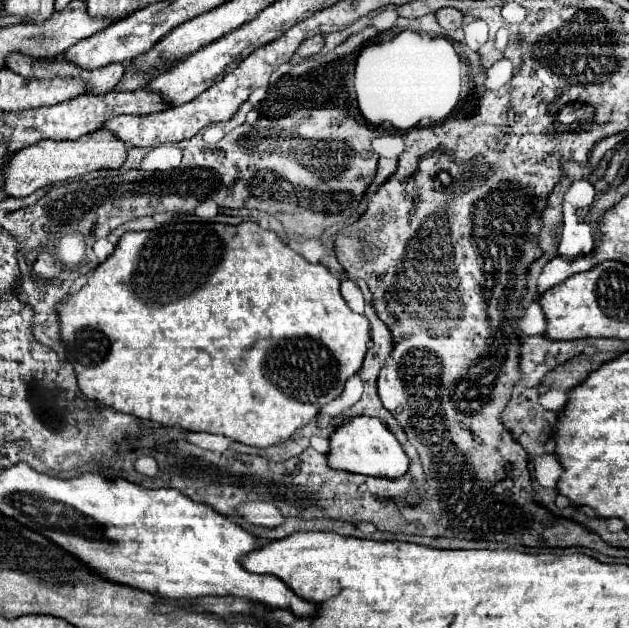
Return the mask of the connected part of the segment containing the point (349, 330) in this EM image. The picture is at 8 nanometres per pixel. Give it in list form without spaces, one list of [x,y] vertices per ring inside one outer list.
[[[207,222],[165,224],[151,232],[125,232],[117,242],[115,252],[93,270],[87,284],[75,294],[65,296],[55,310],[61,324],[61,342],[67,346],[79,388],[89,400],[111,406],[117,412],[133,414],[141,420],[153,420],[161,426],[223,434],[257,448],[269,448],[291,438],[297,428],[305,426],[317,416],[321,406],[337,398],[343,392],[345,380],[361,368],[367,342],[371,340],[369,320],[363,314],[355,314],[341,298],[339,278],[335,278],[325,266],[307,262],[303,256],[283,244],[275,232],[263,230],[255,222],[241,222],[237,226]]]

